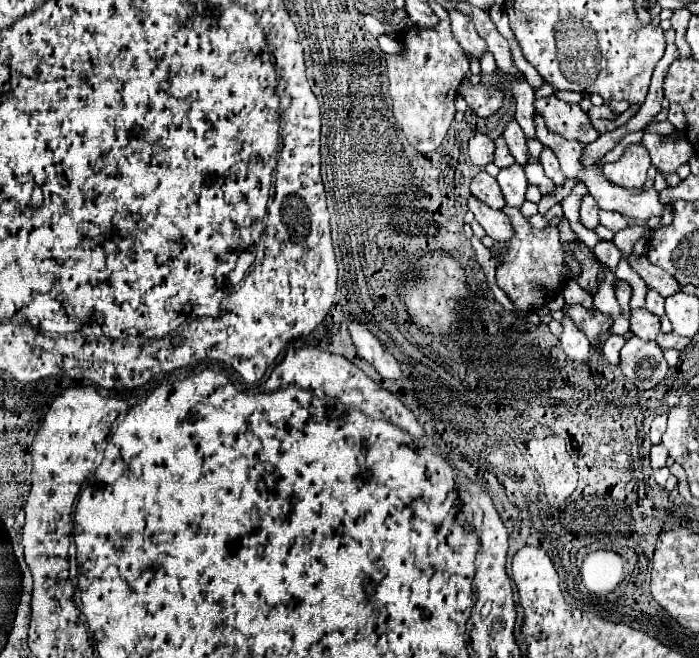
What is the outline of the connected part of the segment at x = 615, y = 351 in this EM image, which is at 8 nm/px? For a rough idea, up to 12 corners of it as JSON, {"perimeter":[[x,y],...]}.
{"perimeter":[[611,335],[603,345],[609,363],[619,363],[619,351],[625,345],[623,335]]}

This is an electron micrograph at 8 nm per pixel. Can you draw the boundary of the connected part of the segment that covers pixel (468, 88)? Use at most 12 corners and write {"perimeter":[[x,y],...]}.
{"perimeter":[[461,85],[459,95],[481,117],[493,115],[503,93],[485,85]]}

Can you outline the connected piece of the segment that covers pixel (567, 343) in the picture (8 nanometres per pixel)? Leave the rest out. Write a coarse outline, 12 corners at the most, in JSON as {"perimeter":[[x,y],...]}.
{"perimeter":[[569,317],[561,320],[561,347],[569,359],[587,363],[589,339]]}

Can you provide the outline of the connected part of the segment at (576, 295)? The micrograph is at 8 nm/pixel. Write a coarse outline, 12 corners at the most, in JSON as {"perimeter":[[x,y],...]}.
{"perimeter":[[567,281],[561,293],[567,305],[579,303],[595,311],[593,297]]}

